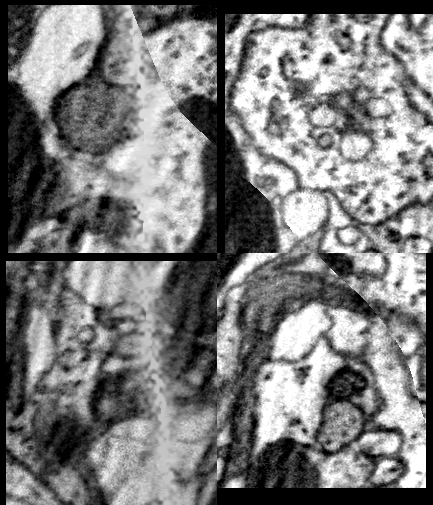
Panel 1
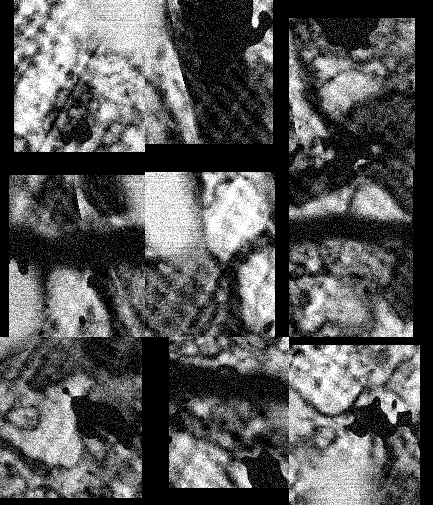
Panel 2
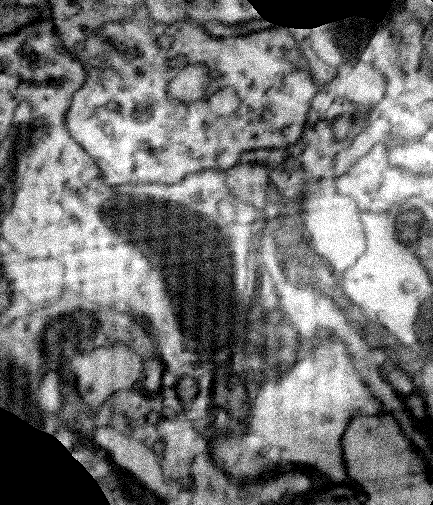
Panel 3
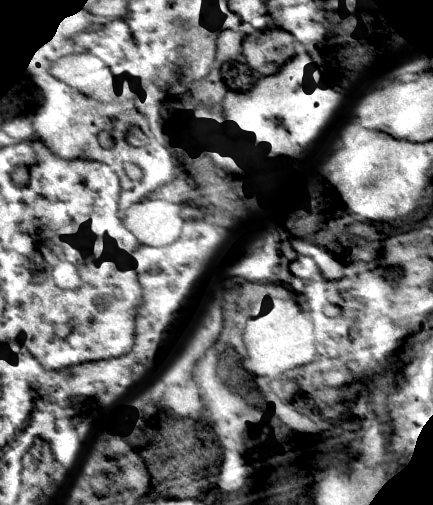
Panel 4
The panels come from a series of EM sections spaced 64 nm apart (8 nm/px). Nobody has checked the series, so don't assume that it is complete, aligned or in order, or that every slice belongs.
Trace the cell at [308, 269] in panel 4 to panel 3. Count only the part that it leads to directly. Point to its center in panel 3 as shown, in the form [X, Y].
[188, 388]

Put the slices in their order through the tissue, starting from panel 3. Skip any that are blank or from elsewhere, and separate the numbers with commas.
3, 1, 4, 2

